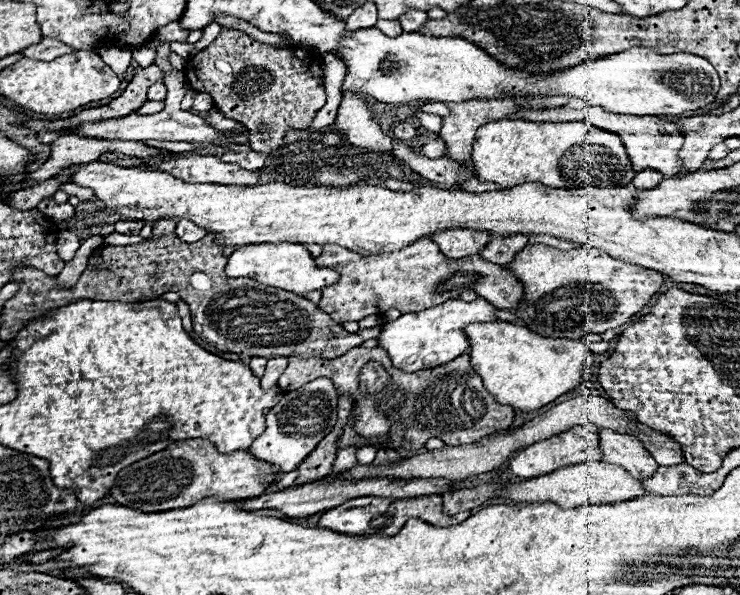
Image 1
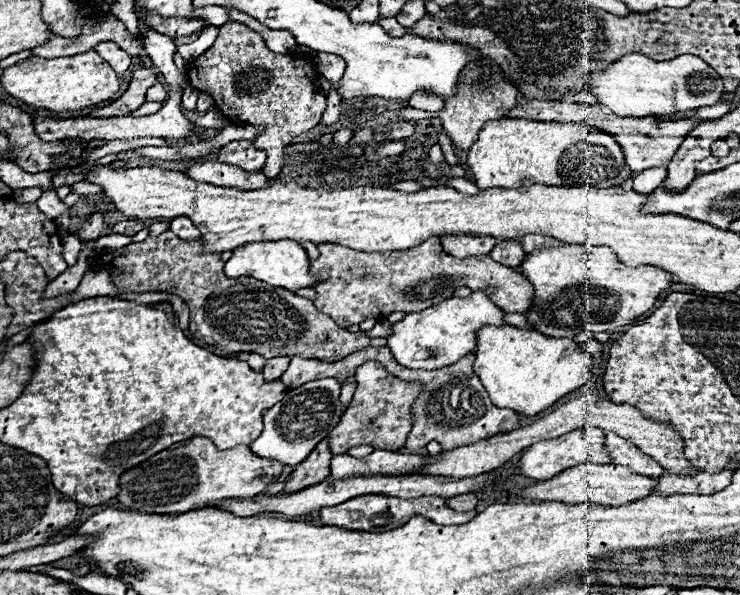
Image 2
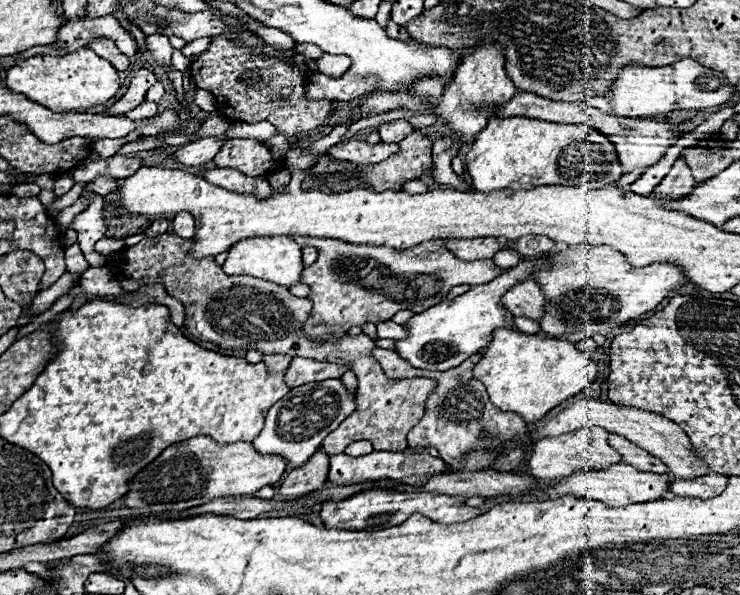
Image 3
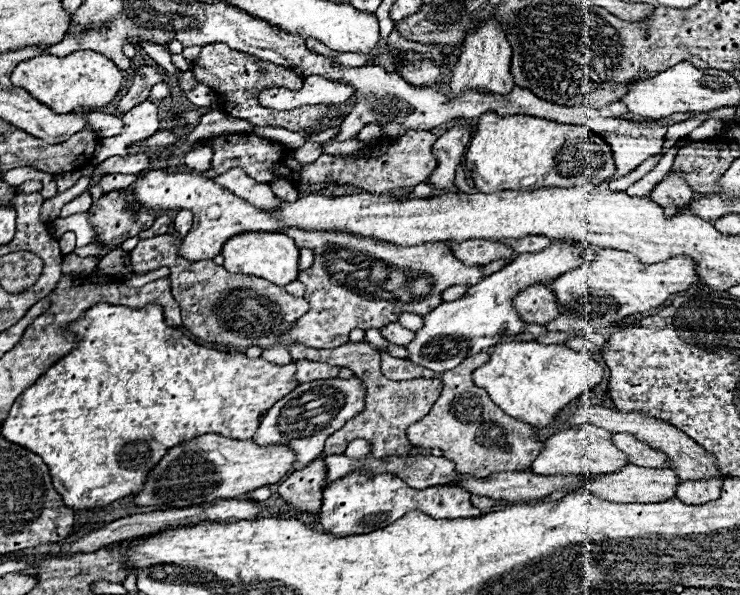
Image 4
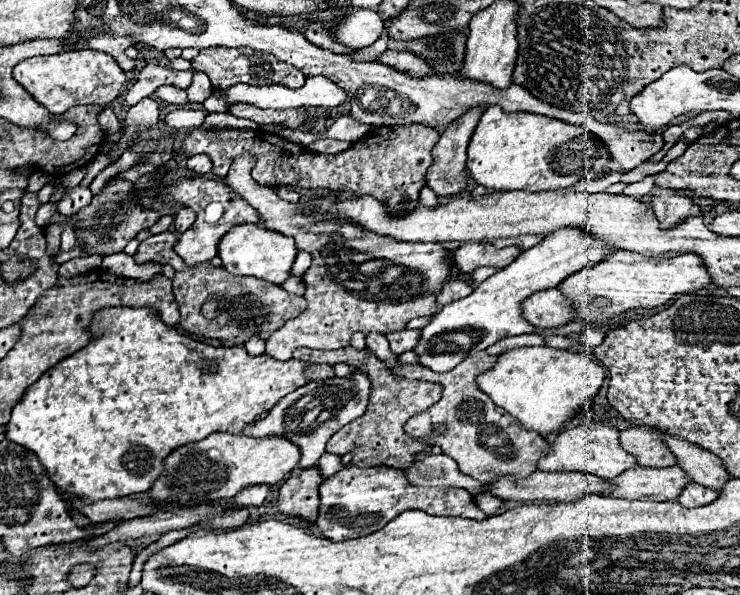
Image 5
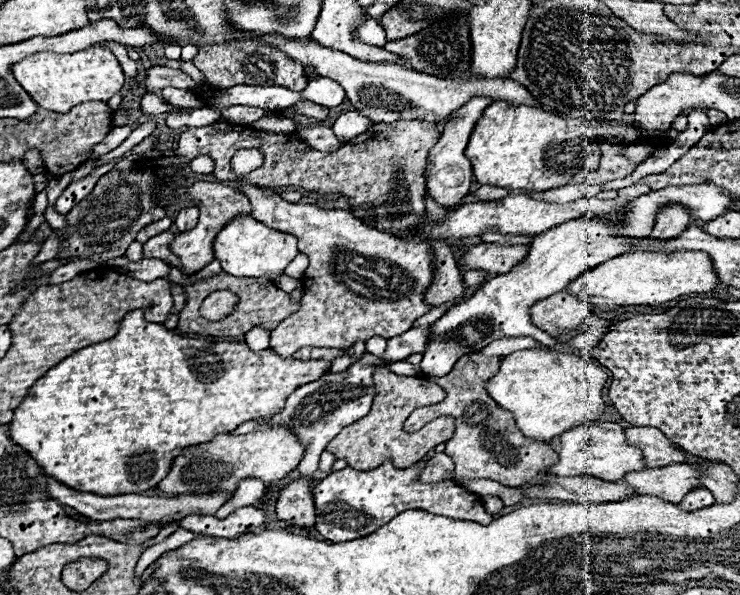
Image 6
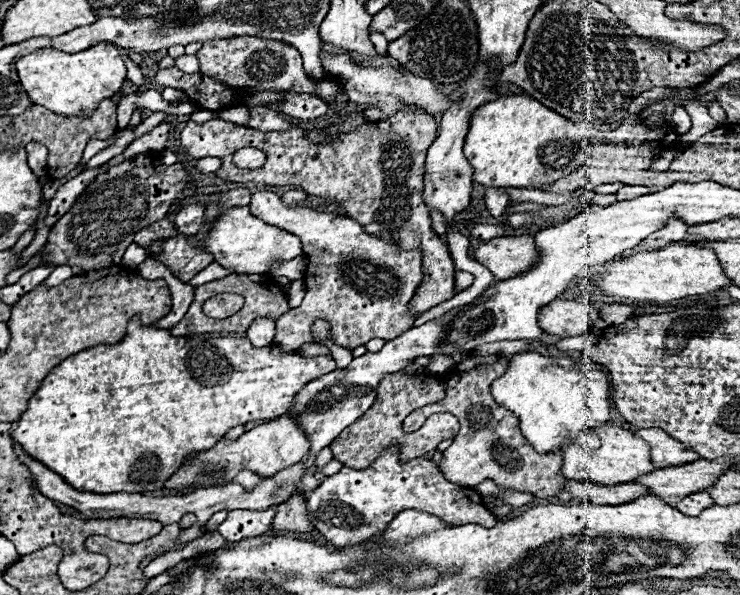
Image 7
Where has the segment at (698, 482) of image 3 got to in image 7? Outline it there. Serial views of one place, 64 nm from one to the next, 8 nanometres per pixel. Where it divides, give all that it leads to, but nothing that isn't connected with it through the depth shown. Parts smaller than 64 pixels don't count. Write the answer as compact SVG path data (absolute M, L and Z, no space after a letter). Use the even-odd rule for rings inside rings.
M694 492L694 494L686 496L684 500L680 500L676 508L690 516L698 516L698 512L702 512L704 508L710 508L712 504L714 504L714 500L710 498L708 492Z

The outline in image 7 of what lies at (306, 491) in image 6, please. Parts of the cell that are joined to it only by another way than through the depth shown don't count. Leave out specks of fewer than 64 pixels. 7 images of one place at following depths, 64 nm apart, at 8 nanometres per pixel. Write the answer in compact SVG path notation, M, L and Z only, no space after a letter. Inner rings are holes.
M292 492L288 500L278 504L276 516L274 516L274 530L268 534L278 534L278 530L290 530L290 532L310 532L312 522L306 510L306 496L302 492Z

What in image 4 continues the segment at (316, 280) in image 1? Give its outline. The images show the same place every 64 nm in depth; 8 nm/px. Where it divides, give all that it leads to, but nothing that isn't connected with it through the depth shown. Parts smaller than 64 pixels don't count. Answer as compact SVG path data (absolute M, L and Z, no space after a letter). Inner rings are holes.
M246 232L238 234L226 242L224 250L224 268L232 274L248 274L266 278L272 284L286 286L298 276L298 246L286 234L276 232Z

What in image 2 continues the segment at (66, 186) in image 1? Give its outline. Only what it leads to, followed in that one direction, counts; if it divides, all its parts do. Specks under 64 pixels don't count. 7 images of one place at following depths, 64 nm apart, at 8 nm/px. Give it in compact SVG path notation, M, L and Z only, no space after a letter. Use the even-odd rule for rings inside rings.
M76 182L76 184L70 184L70 192L76 192L82 198L90 198L90 196L100 194L100 186L88 184L88 182Z

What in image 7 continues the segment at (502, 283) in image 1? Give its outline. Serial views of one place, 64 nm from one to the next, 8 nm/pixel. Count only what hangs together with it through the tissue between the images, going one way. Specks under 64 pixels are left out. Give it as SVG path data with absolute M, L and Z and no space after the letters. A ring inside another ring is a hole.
M240 148L232 158L232 162L238 168L260 168L262 160L264 160L264 152L256 148ZM264 190L252 192L250 210L256 218L264 220L266 224L296 234L302 240L304 254L308 256L308 268L304 274L306 296L298 308L290 310L288 314L284 314L276 320L274 344L278 344L280 350L296 352L306 342L320 342L312 334L312 324L316 320L330 322L332 342L338 346L344 346L348 350L354 350L356 346L362 346L372 338L392 340L394 336L400 336L402 332L406 332L406 328L410 328L414 324L418 314L414 314L410 310L410 302L424 278L420 250L402 250L394 242L388 242L376 234L368 234L356 220L352 220L344 214L318 212L312 208L304 208L304 206L300 206L300 208L288 206L274 192L264 192ZM558 296L538 312L538 326L554 336L580 336L588 332L590 324L598 318L598 310L592 304Z

